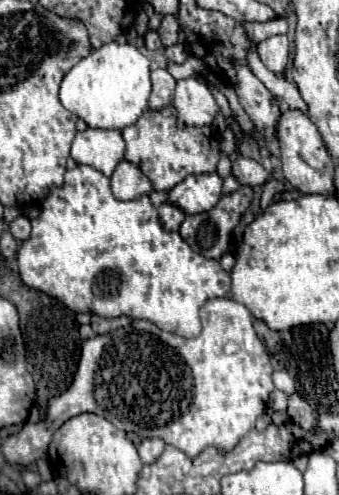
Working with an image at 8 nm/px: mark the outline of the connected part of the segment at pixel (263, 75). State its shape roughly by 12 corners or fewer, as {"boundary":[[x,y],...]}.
{"boundary":[[255,50],[247,52],[251,72],[285,108],[307,110],[299,90],[267,70]]}

